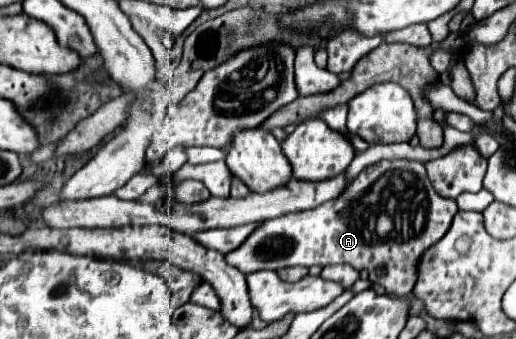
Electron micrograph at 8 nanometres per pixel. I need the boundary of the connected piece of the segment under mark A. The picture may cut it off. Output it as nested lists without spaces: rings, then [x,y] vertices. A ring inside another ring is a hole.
[[[381,160],[367,166],[339,198],[313,210],[261,222],[247,242],[225,258],[243,274],[287,266],[349,264],[355,270],[369,270],[371,282],[383,286],[387,294],[403,298],[417,282],[423,252],[447,234],[455,212],[457,202],[441,198],[433,190],[421,162]]]

